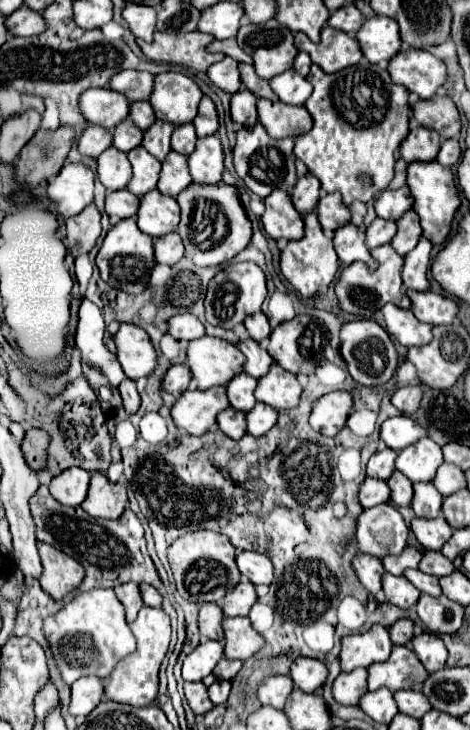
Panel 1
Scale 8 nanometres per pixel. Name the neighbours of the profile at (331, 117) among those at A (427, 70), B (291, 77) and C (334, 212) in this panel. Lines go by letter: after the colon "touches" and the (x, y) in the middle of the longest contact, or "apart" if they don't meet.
A: touches (395, 82)
B: touches (311, 92)
C: touches (339, 193)

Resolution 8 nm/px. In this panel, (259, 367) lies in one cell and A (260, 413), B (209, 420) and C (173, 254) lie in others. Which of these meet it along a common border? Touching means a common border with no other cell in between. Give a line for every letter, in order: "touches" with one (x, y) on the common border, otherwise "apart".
A: apart
B: apart
C: apart

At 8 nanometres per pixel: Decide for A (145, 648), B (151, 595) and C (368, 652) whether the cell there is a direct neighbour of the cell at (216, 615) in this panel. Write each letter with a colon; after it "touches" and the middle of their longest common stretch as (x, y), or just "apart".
A: apart
B: apart
C: apart

